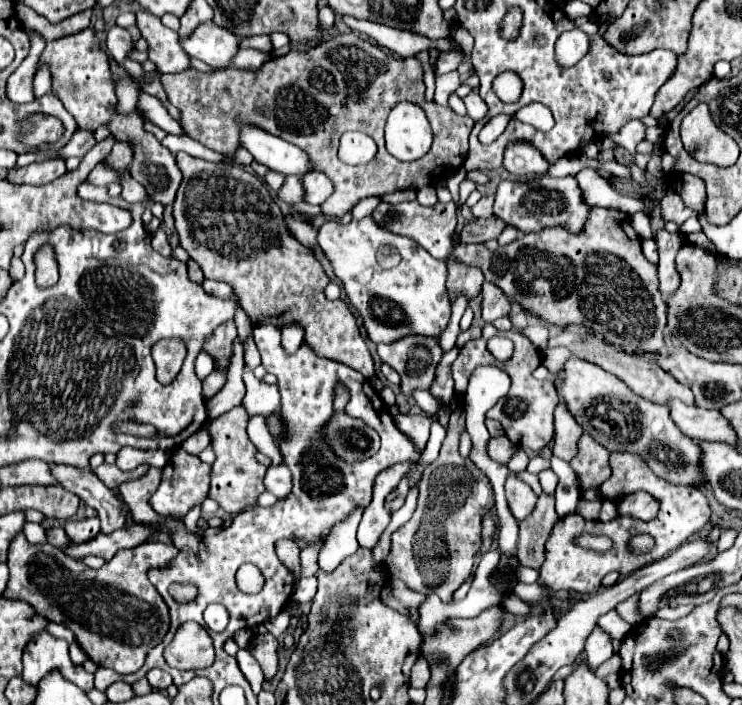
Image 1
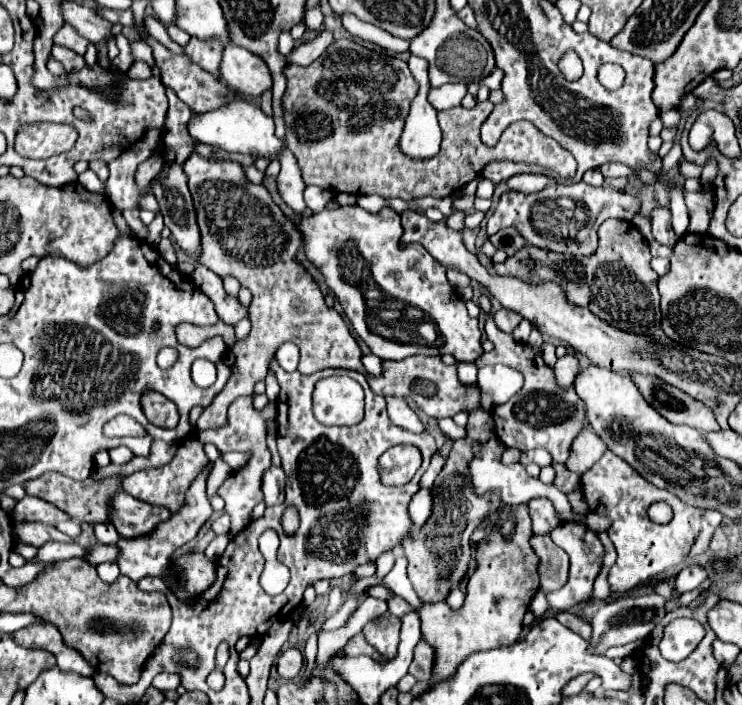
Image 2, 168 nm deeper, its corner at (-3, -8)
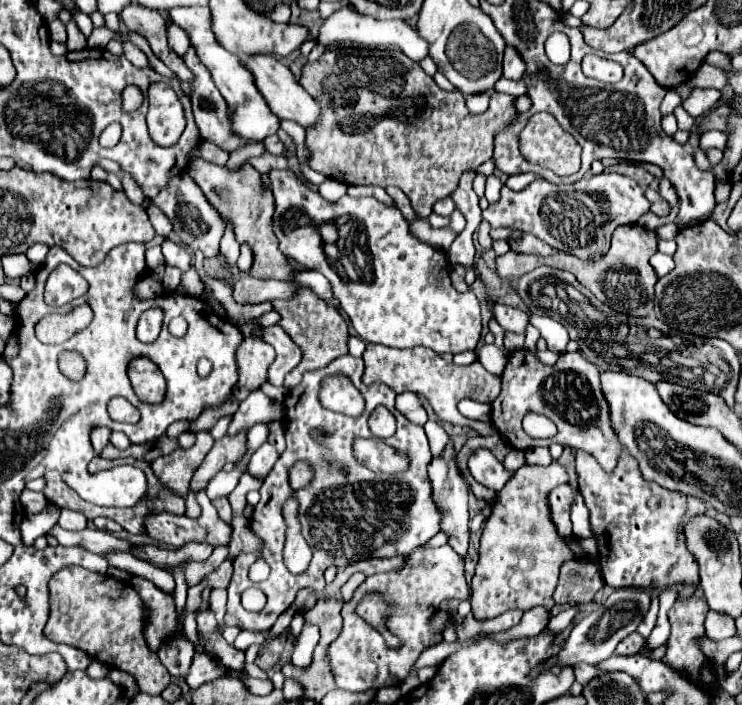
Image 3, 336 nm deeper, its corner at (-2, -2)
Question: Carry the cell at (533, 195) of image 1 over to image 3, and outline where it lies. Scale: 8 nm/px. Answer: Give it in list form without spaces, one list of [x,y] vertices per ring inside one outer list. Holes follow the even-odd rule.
[[[601,173],[583,177],[571,185],[553,185],[547,179],[537,179],[519,193],[503,185],[499,201],[483,211],[483,219],[493,229],[513,227],[533,233],[557,251],[579,259],[597,259],[607,253],[611,233],[619,225],[635,223],[645,211],[649,211],[649,201],[633,179],[617,173]]]

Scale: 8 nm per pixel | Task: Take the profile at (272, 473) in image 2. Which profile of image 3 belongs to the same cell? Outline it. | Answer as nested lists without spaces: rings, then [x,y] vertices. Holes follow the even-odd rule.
[[[263,443],[263,445],[255,451],[255,455],[251,457],[251,463],[249,463],[247,471],[249,471],[255,479],[263,481],[263,479],[267,477],[269,469],[275,465],[277,459],[279,459],[279,453],[275,451],[275,447],[269,445],[269,443]]]

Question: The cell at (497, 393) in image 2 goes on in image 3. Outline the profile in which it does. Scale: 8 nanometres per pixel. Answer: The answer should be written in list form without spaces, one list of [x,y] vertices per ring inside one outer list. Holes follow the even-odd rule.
[[[483,345],[479,349],[479,363],[483,363],[483,367],[489,373],[495,373],[497,377],[501,377],[503,365],[507,365],[507,353],[505,349],[499,349],[495,345]]]

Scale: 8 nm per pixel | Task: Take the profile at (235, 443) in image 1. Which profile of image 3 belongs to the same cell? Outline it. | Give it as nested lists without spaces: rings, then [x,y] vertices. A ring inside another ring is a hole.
[[[247,337],[237,351],[239,381],[233,389],[233,395],[243,401],[253,389],[261,387],[267,381],[267,369],[275,359],[275,349],[261,339]]]

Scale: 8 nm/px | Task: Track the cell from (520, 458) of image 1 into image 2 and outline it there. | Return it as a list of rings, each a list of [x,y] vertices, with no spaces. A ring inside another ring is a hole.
[[[532,449],[532,451],[528,451],[528,453],[522,453],[520,463],[530,463],[530,461],[538,463],[540,467],[546,467],[546,465],[552,463],[552,455],[550,455],[546,449]]]

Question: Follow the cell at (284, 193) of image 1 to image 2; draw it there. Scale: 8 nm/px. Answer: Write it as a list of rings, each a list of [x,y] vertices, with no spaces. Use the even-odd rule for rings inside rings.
[[[306,187],[306,191],[304,191],[304,199],[306,199],[306,205],[308,205],[308,209],[312,211],[312,213],[316,213],[316,211],[322,211],[328,203],[332,203],[334,199],[336,199],[336,195],[332,193],[332,191],[324,191],[324,189],[320,189],[320,187]]]

